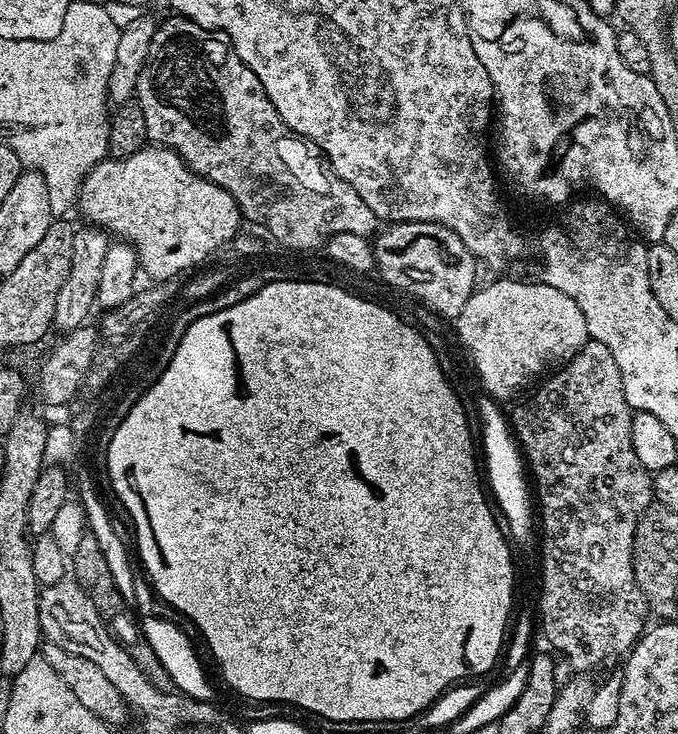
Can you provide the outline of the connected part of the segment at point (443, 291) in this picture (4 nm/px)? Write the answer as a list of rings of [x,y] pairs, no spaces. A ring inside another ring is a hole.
[[[400,222],[395,225],[392,240],[396,248],[375,249],[375,267],[380,276],[392,288],[409,292],[421,300],[432,312],[445,316],[448,322],[462,314],[462,306],[472,297],[477,287],[478,261],[472,251],[450,230],[434,222]]]

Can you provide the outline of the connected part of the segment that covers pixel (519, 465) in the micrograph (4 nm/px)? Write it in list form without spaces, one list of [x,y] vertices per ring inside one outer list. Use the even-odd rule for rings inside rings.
[[[486,394],[478,402],[472,417],[480,418],[480,426],[486,424],[486,464],[488,464],[488,476],[486,482],[482,482],[482,488],[488,494],[484,496],[484,508],[488,509],[488,516],[496,518],[500,512],[504,512],[506,520],[504,524],[512,526],[514,534],[522,540],[522,546],[527,556],[534,552],[534,500],[530,495],[530,480],[526,475],[526,465],[523,455],[518,447],[518,441],[510,427],[509,417],[503,412],[497,401],[486,402]]]

